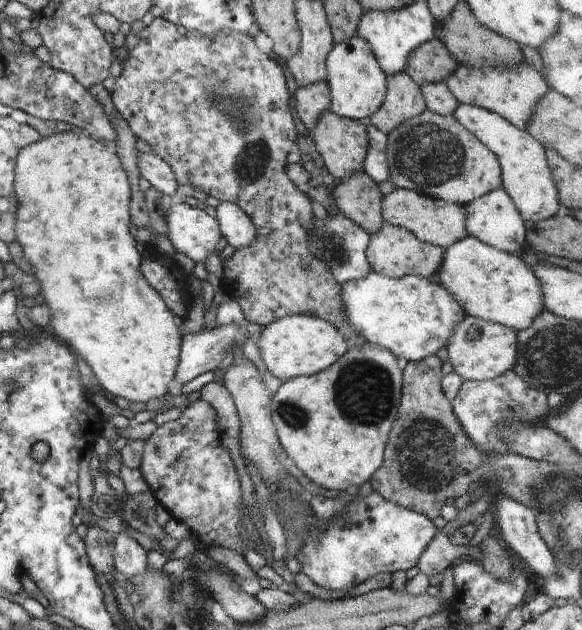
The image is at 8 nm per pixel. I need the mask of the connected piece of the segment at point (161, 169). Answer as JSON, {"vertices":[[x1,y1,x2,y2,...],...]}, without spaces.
{"vertices":[[139,151,137,166,140,177,145,177,157,191,161,191,163,195,175,196,177,187,180,185,177,185,175,175,173,175,169,164,163,161,161,157,153,155,151,152]]}

